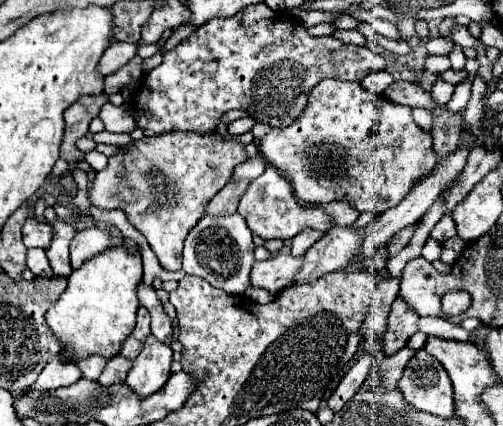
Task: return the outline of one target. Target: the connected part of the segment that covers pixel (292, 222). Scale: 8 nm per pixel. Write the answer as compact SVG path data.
M268 166L262 176L252 180L250 188L246 190L246 194L240 200L238 212L246 218L248 228L254 234L262 236L264 240L272 240L272 238L288 240L288 238L294 238L304 228L316 228L316 230L324 232L332 222L322 208L304 210L302 206L298 206L298 200L294 198L294 192L292 192L288 180L274 166Z

